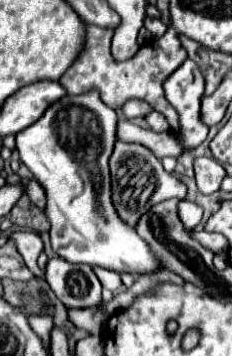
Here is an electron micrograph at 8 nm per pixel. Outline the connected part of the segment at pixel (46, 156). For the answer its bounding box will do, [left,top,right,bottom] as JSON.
[16,89,162,275]

